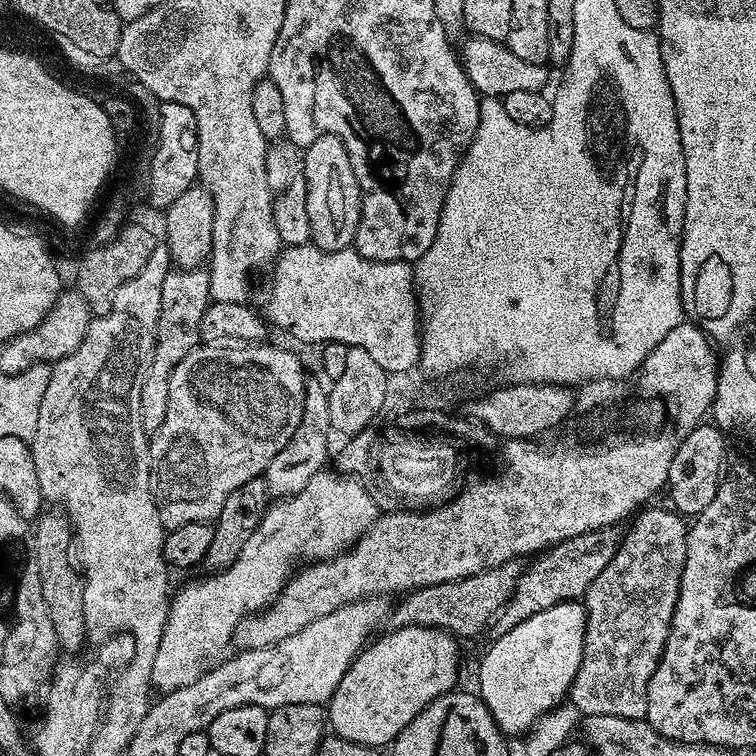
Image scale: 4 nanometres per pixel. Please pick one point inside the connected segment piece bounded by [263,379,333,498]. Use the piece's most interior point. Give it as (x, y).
(305, 454)

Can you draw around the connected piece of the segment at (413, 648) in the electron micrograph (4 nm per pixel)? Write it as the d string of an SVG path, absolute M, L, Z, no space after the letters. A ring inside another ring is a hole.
M392 628L385 636L379 636L357 656L346 674L342 674L338 690L328 699L326 720L335 735L383 749L430 702L457 687L460 648L456 645L459 644L457 637L441 628Z

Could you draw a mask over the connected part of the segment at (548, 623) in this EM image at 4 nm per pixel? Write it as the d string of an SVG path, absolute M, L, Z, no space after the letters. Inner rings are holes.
M565 602L550 606L550 610L542 610L542 614L534 614L530 618L520 620L518 626L500 632L497 640L484 652L480 660L480 688L478 695L490 710L494 722L500 727L505 737L523 737L531 732L547 712L565 703L572 691L572 683L580 669L584 635L586 634L586 612L583 603Z

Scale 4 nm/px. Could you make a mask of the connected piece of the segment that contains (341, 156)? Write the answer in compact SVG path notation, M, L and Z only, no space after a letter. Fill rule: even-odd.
M323 134L315 137L309 148L303 149L306 182L306 210L310 213L311 243L323 252L333 252L353 247L360 221L360 187L350 166L350 154L336 136Z

